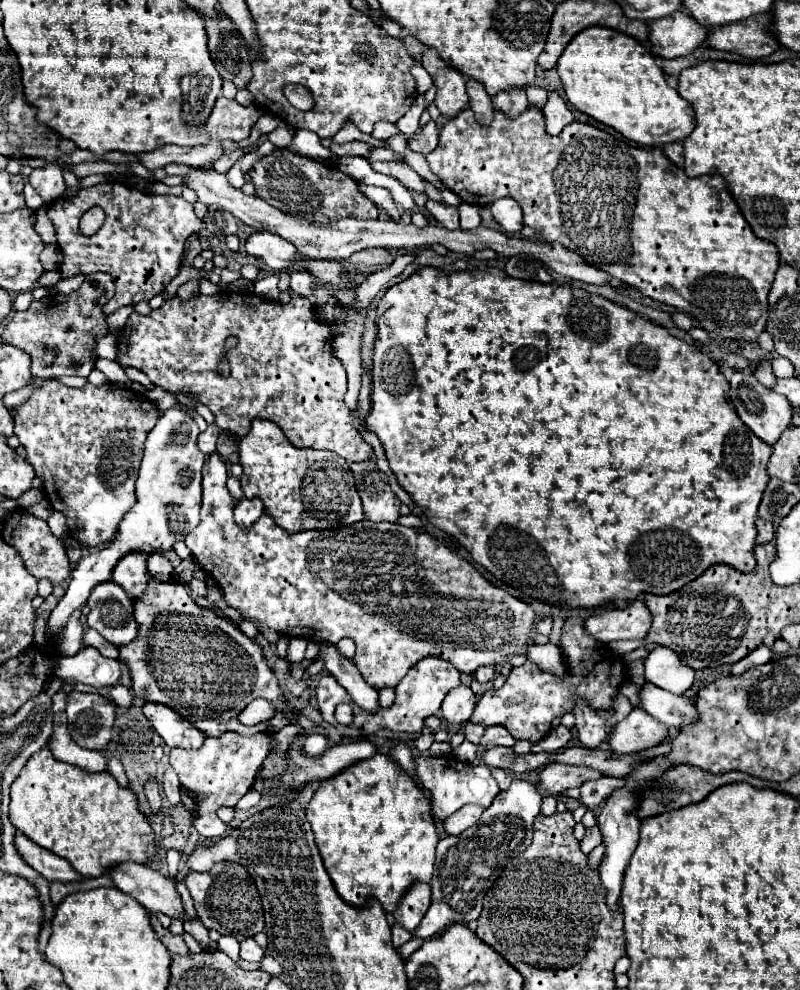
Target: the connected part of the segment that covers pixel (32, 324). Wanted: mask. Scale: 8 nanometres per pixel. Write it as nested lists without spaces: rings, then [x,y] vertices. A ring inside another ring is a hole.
[[[94,272],[88,274],[82,282],[82,286],[72,292],[72,294],[52,294],[46,296],[42,300],[34,300],[30,304],[28,310],[24,312],[14,312],[12,320],[6,324],[4,332],[2,332],[2,342],[16,346],[20,350],[24,350],[30,360],[32,360],[32,378],[58,378],[58,376],[88,376],[94,368],[94,348],[96,348],[96,340],[104,334],[108,334],[106,328],[106,316],[102,312],[102,306],[112,298],[114,294],[114,282],[112,276],[106,272]]]

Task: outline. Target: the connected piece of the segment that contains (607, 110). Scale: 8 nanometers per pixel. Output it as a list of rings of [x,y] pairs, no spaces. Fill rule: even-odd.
[[[600,26],[582,30],[560,56],[556,70],[568,102],[578,112],[614,128],[632,142],[656,148],[656,144],[680,142],[694,130],[692,106],[668,86],[654,56],[626,34]]]

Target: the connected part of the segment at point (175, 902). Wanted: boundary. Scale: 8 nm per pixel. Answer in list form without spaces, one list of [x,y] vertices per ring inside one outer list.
[[[124,862],[110,870],[110,878],[118,890],[138,900],[148,912],[162,912],[170,920],[192,920],[184,910],[184,902],[176,890],[174,880],[162,876],[150,866]]]

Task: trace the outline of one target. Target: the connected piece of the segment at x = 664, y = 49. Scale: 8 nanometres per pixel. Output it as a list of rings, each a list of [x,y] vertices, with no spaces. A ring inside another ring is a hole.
[[[676,10],[670,16],[648,22],[650,52],[662,58],[678,58],[694,52],[704,40],[708,30],[694,22],[684,10]]]

